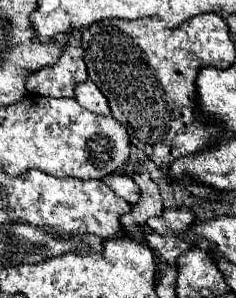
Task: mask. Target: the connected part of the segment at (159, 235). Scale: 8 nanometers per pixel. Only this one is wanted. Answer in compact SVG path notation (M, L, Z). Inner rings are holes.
M165 210L159 218L149 218L147 226L151 228L151 234L147 236L149 246L155 252L155 262L161 258L163 262L173 264L179 254L191 250L179 234L183 230L189 230L193 222L193 214L189 210Z

